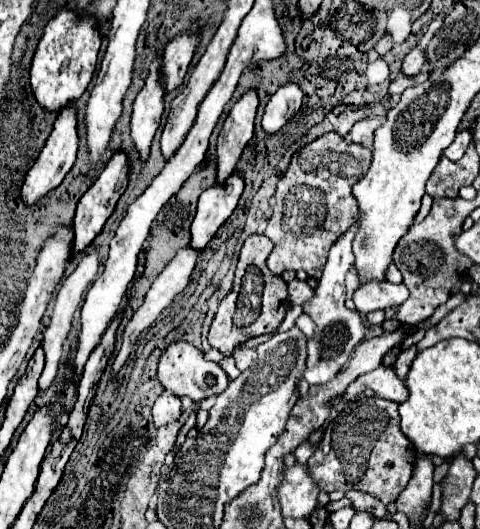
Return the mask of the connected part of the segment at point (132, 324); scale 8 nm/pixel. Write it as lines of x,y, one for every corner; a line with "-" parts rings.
183,248
183,250
179,250
177,256
165,266
165,270
163,270
163,272
159,274
159,278
153,282
153,286
149,288
149,292
147,292
143,304
133,312
129,324
125,326
125,332
123,332
123,346
121,346
121,350
119,350
119,354
117,354
115,362
113,362
111,378
115,378
117,372
123,368
123,364
127,362
127,358
129,358
129,354
131,354
131,350
133,350
133,344
135,344
137,336
139,336
147,326
151,326
151,324
157,320
157,316
159,316
159,314
173,302
173,298
175,298
177,294
181,294
181,292
187,288
189,278
191,278
191,272
193,272
195,262
197,262
197,256
199,256
199,252
191,252
191,248

